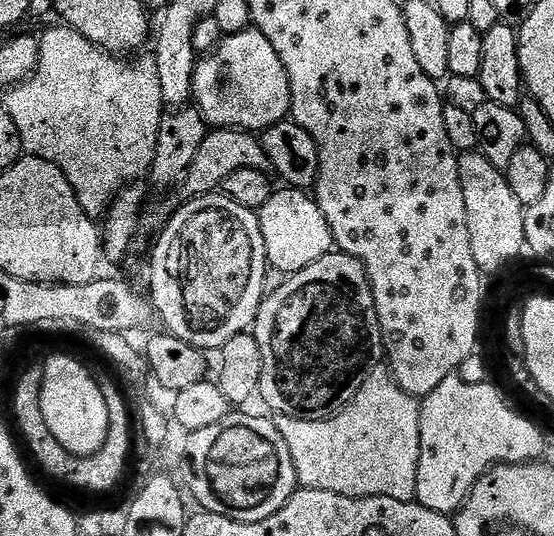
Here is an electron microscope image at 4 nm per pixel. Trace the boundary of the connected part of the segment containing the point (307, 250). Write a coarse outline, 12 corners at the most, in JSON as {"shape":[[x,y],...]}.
{"shape":[[274,190],[259,218],[268,266],[288,277],[335,244],[316,198]]}

